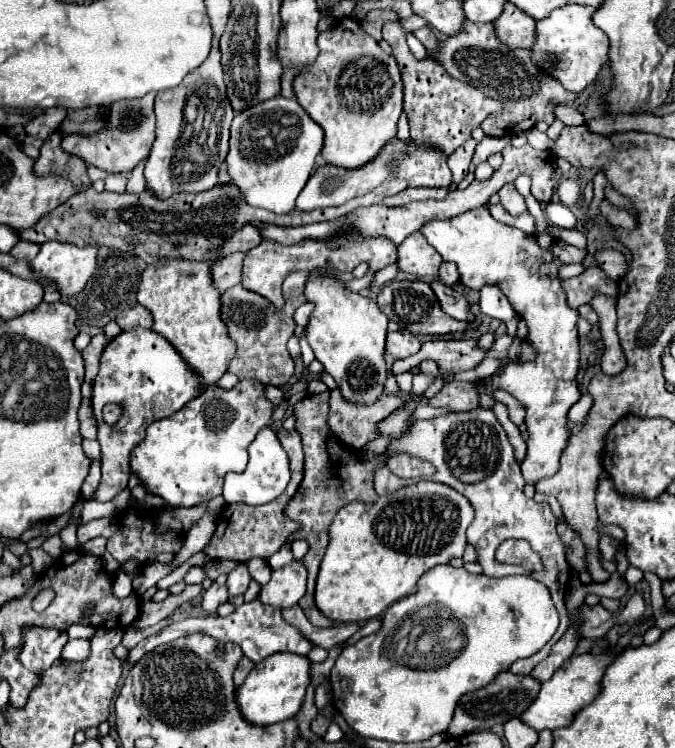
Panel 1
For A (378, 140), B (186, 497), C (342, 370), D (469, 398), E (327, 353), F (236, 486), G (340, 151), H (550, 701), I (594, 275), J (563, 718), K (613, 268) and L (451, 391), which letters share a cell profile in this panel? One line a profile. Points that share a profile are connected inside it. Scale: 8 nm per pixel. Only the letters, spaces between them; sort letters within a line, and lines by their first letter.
A G
B
C E
D L
F
H J
I
K

